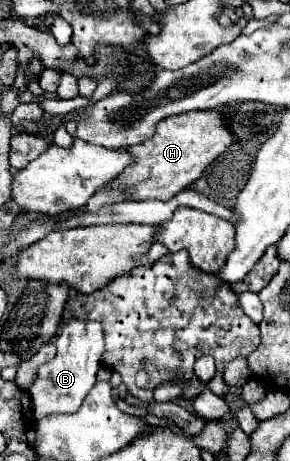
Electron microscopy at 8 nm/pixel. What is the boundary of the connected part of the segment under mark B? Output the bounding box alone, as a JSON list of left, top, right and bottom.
[28,318,104,418]

